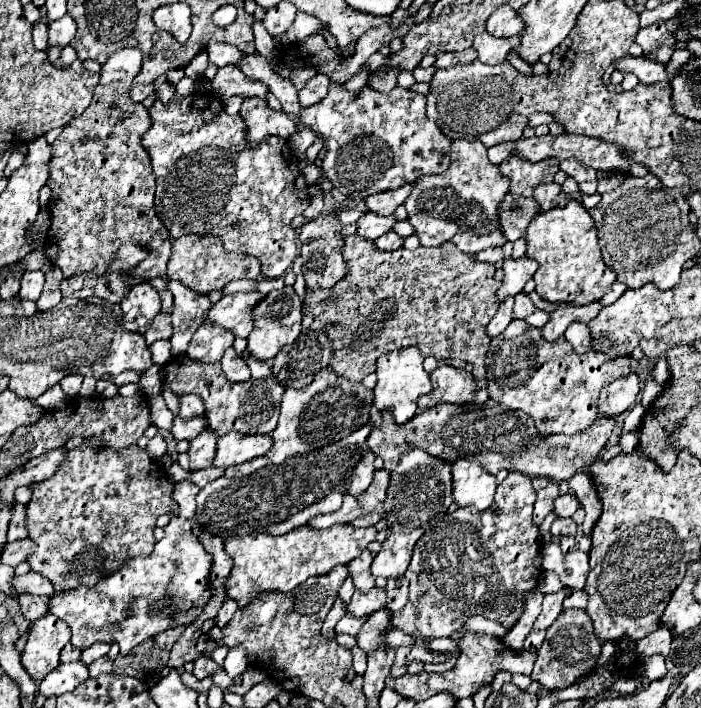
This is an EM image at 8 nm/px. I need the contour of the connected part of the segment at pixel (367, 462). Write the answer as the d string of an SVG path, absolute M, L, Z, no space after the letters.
M374 454L360 460L360 464L356 466L356 470L352 474L352 484L348 488L348 494L358 496L372 484L372 478L374 478L374 464L372 462L374 462Z

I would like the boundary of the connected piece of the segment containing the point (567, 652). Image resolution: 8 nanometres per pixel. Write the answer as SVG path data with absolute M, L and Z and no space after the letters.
M564 610L546 630L546 640L538 650L538 658L532 670L532 680L546 686L548 690L568 688L596 668L602 646L604 642L594 634L594 624L584 610Z

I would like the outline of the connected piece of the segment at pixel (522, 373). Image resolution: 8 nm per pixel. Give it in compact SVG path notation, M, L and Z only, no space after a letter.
M512 320L510 326L496 338L490 340L490 348L486 354L486 380L488 380L488 394L492 400L504 404L506 408L518 408L526 412L536 428L546 434L576 434L586 428L598 418L598 396L600 390L626 376L630 372L630 356L620 356L618 360L610 360L600 352L586 352L578 354L564 338L548 342L542 338L540 328L526 324L524 320Z

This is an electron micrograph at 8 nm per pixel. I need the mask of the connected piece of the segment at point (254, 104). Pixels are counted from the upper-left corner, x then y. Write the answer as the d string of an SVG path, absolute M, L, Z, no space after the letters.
M332 82L328 88L328 94L318 104L300 108L296 118L292 118L290 114L286 114L282 110L272 110L270 106L266 106L266 100L254 96L254 98L244 98L240 116L246 124L244 136L251 147L262 142L262 138L266 138L266 136L290 138L292 134L300 132L302 128L312 130L316 136L320 136L324 140L326 158L322 162L322 168L324 168L328 180L340 194L354 198L354 200L364 200L366 196L376 194L376 192L396 190L404 184L414 184L418 178L422 178L426 174L442 174L442 172L446 172L446 168L450 164L450 142L452 140L446 138L440 132L440 128L436 126L436 122L432 122L426 116L426 96L416 94L414 90L408 90L402 86L396 86L388 94L376 92L370 86L368 88L364 86L360 92L348 92L344 84Z

